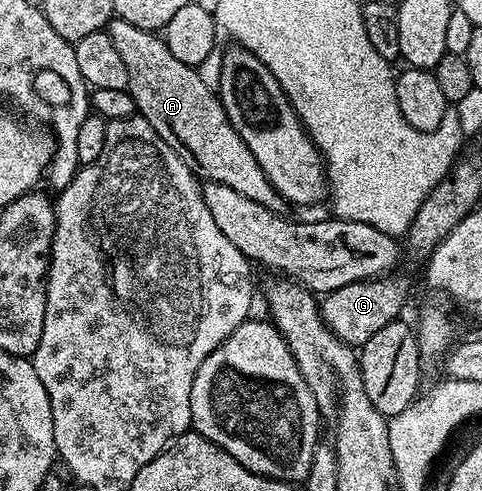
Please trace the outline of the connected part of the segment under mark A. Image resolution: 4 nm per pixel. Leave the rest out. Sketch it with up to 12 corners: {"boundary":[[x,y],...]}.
{"boundary":[[107,32],[137,113],[198,178],[287,203],[198,70],[164,36]]}

